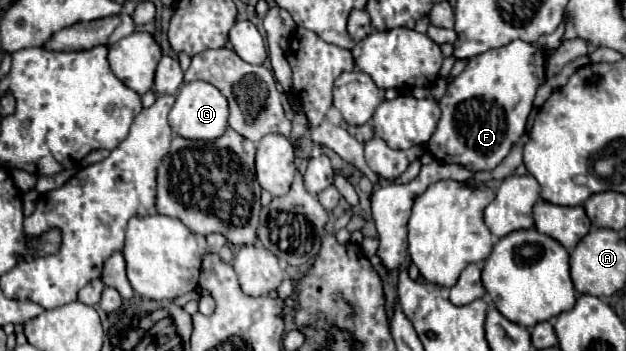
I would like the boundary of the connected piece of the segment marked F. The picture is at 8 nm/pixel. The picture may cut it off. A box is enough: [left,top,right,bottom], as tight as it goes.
[427,41,545,171]

